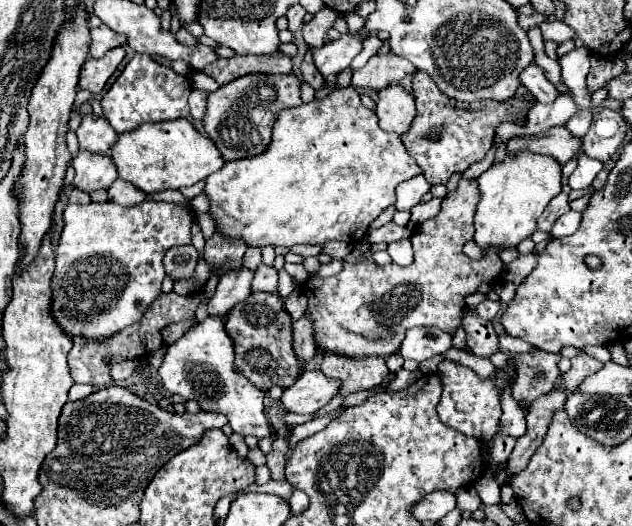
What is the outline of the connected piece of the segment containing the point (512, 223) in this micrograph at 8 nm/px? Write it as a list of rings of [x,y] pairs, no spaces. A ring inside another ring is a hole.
[[[521,153],[505,157],[503,163],[487,169],[479,179],[481,201],[475,213],[475,237],[473,241],[481,247],[517,249],[517,245],[537,231],[537,219],[545,211],[549,199],[561,191],[561,167],[553,157]]]

